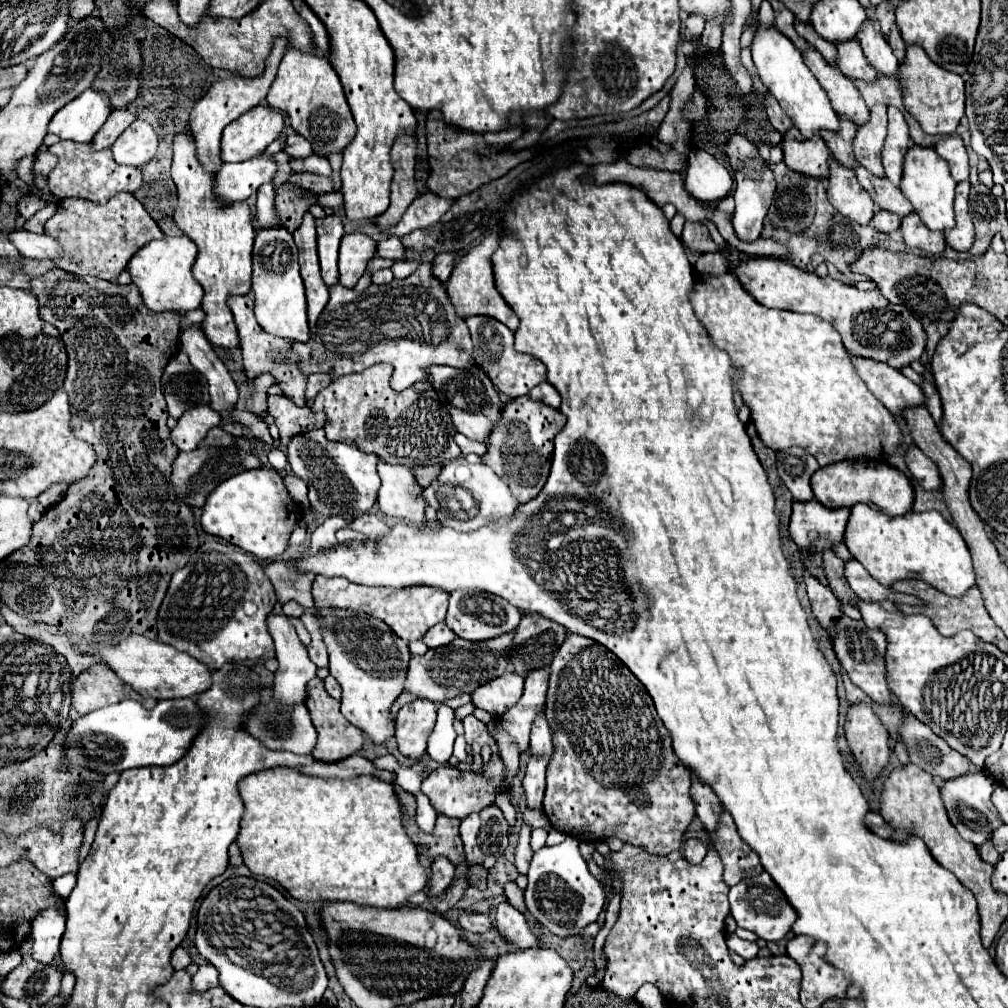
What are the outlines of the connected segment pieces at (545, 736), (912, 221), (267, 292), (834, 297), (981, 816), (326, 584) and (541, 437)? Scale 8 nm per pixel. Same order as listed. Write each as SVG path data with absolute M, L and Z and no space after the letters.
M538 713L532 723L530 749L532 749L532 755L542 755L546 759L550 759L550 755L552 755L552 733L550 733L544 713Z
M916 213L906 215L902 219L900 229L904 233L906 245L912 247L912 249L920 249L920 251L926 251L930 255L940 255L944 251L944 247L946 247L944 233L926 229L926 225L920 221L920 217Z
M284 227L260 229L254 239L252 263L254 263L254 273L252 273L254 313L260 327L272 335L306 343L310 339L310 331L306 319L304 283L298 271L298 251L292 233L288 233Z
M752 257L738 261L732 273L760 305L812 313L832 323L832 327L840 333L844 347L854 355L890 363L900 369L918 359L926 347L926 333L920 321L906 311L906 307L892 305L878 289L860 291L832 277L818 277L816 273L802 271L786 261L778 261L776 257Z
M980 771L980 773L966 773L956 779L948 779L940 787L940 795L942 795L944 807L946 807L946 813L952 821L952 825L958 829L958 833L966 841L974 843L976 847L980 847L986 839L990 839L992 831L1002 825L1002 819L990 801L990 795L996 789L996 785L998 783L992 775L988 775L986 771Z
M318 575L312 583L312 597L316 607L332 607L332 609L350 609L350 611L364 611L380 621L384 621L400 639L406 643L422 639L430 627L440 623L446 615L448 607L448 593L436 587L406 587L406 589L388 589L388 587L366 587L356 585L344 577L324 577Z
M530 397L510 399L502 407L502 417L488 437L488 451L482 455L482 463L492 467L508 483L512 495L520 503L528 503L542 491L548 479L554 437L564 425L566 417L558 409L546 407L544 403L538 403Z

